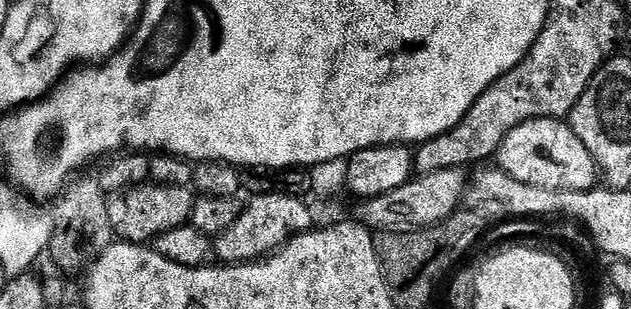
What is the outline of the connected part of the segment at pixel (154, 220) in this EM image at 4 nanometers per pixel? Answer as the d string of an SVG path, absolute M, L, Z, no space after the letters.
M152 182L144 183L130 186L108 201L114 237L126 244L145 246L158 236L167 234L167 230L175 230L189 223L195 199L194 193L189 188L168 188Z

